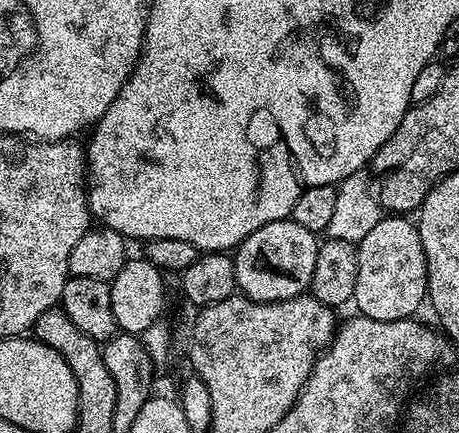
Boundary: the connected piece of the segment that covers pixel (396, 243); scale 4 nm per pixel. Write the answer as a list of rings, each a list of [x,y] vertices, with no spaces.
[[[385,215],[361,241],[356,242],[359,276],[355,278],[352,304],[362,317],[380,321],[408,321],[427,301],[427,259],[416,224],[405,215]]]

